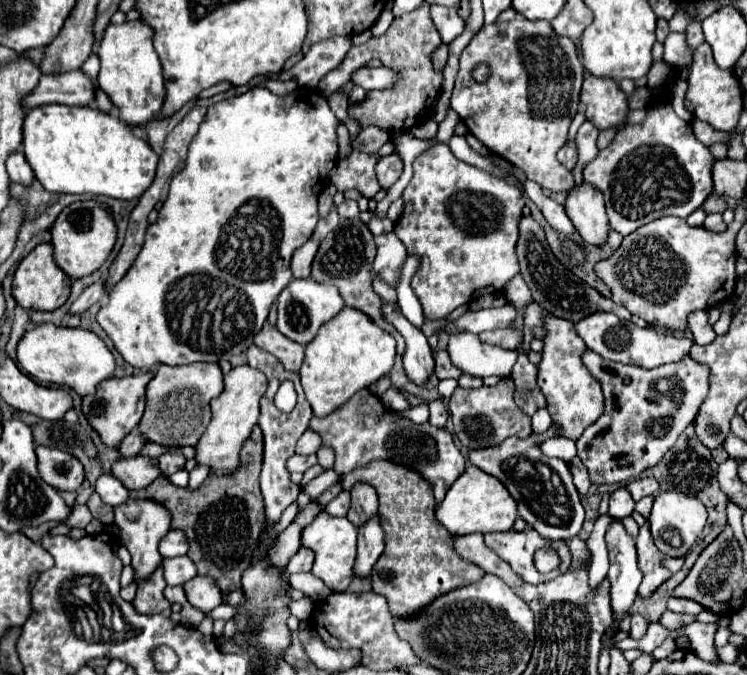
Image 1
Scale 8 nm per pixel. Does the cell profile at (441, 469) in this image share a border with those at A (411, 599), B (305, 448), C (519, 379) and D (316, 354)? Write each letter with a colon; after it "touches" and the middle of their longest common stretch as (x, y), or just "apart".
A: touches (403, 466)
B: touches (317, 434)
C: apart
D: touches (341, 405)

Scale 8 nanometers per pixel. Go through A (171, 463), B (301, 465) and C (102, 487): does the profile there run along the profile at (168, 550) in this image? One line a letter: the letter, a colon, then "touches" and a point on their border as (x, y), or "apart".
A: apart
B: apart
C: apart

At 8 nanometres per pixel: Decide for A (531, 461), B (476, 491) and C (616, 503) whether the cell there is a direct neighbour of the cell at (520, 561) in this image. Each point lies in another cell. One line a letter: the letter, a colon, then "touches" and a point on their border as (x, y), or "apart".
A: touches (543, 537)
B: touches (497, 531)
C: apart

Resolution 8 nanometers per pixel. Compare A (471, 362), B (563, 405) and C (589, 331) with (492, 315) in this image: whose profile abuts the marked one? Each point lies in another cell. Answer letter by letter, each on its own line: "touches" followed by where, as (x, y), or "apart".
A: touches (465, 332)
B: apart
C: apart

